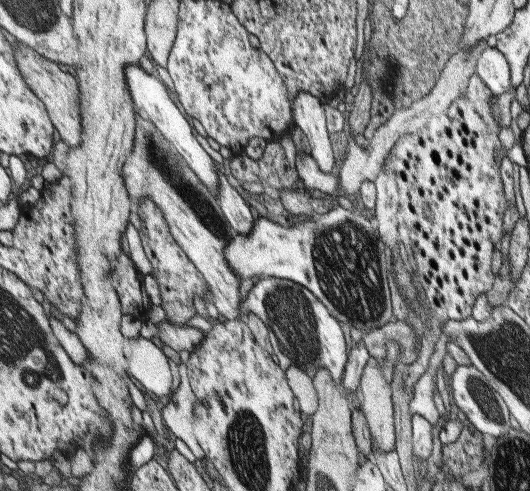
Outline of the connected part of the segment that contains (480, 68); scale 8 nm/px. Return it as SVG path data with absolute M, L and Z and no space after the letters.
M485 46L485 50L477 57L474 74L478 76L493 94L503 94L510 89L509 65L504 54L495 48Z

